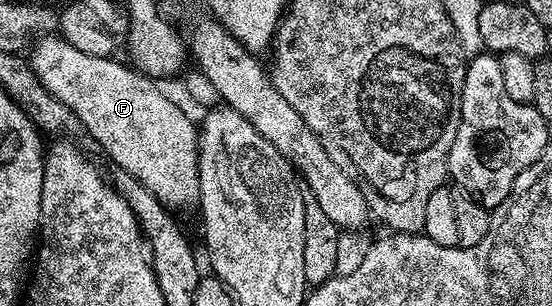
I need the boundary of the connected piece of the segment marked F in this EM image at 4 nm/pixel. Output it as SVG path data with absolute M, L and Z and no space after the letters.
M58 33L38 36L29 51L31 68L33 73L37 73L41 85L45 85L45 89L49 89L49 93L53 97L57 97L57 101L61 101L61 105L65 105L79 118L80 128L84 132L87 130L95 138L96 145L116 163L114 166L118 170L127 171L133 177L137 177L141 181L141 185L145 185L145 189L149 189L149 193L153 193L153 197L157 197L157 201L161 201L164 207L168 209L194 208L199 201L199 131L196 120L194 123L173 100L167 99L166 93L159 88L160 84L156 80L140 73L134 66L128 65L126 62L124 62L125 64L118 63L117 60L118 58L115 57L93 57L89 53L81 53L81 49L73 49L73 45L69 45L69 41L65 41Z

